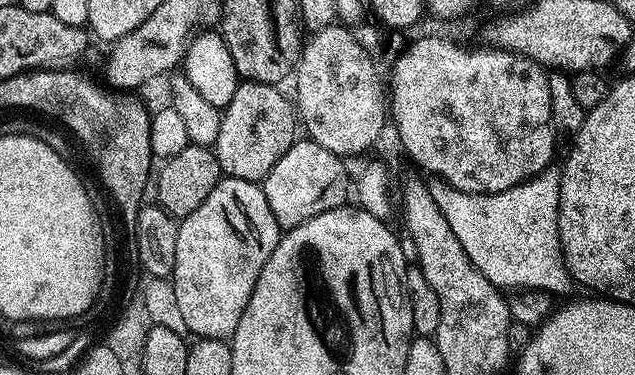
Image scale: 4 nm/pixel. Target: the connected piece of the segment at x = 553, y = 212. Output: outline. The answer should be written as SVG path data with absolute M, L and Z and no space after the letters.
M550 168L536 178L494 194L468 194L436 176L430 177L427 185L431 200L435 200L439 212L447 216L451 232L459 236L463 252L467 252L471 264L475 264L491 284L498 288L517 286L513 288L522 291L544 290L554 296L560 296L571 286L557 227L560 169Z

